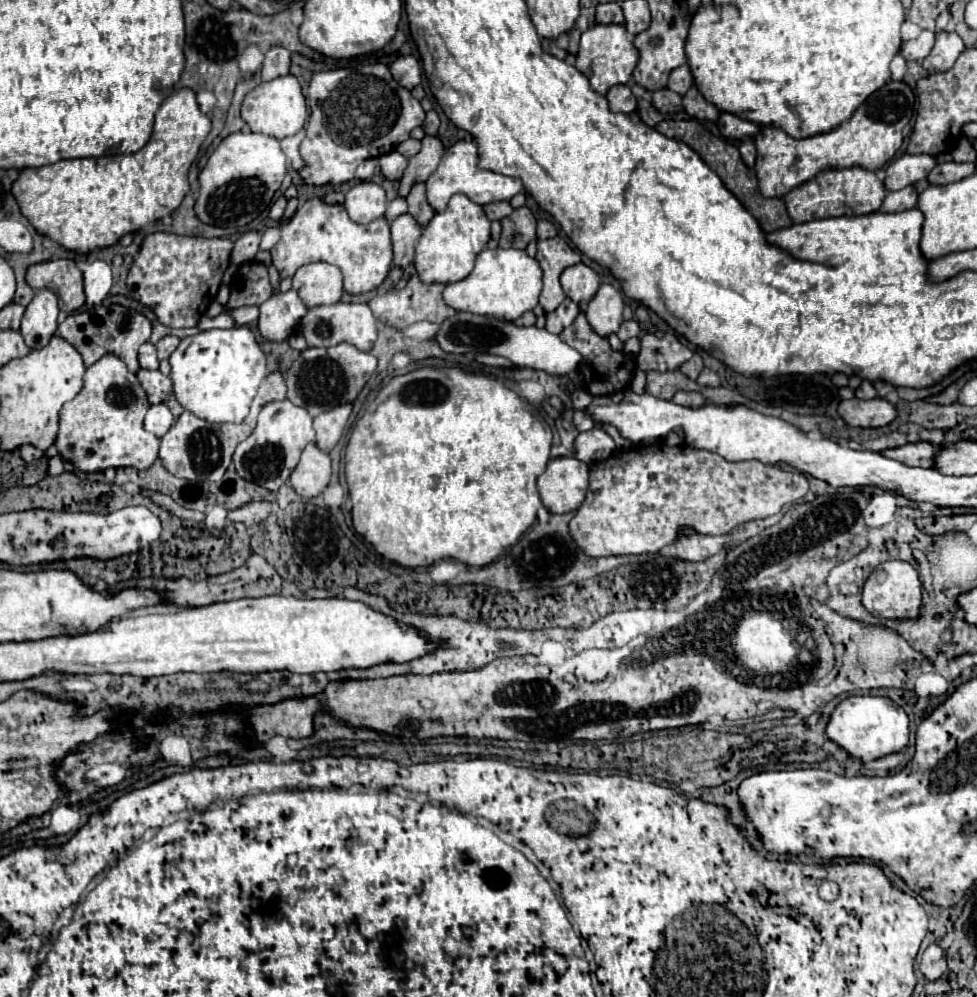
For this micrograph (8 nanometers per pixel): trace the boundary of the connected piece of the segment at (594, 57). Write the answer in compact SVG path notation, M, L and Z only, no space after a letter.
M593 24L581 34L581 46L577 54L577 70L589 78L591 88L605 96L611 86L627 84L639 62L639 50L633 46L633 38L627 34L623 24Z

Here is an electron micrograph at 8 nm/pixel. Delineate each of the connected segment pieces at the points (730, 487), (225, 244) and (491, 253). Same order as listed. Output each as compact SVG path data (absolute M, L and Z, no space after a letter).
M647 446L647 448L639 448L639 450L629 450L629 452L617 452L613 454L611 458L603 460L603 462L595 462L591 464L591 474L589 474L589 490L587 490L587 496L585 496L585 502L581 504L581 508L575 512L573 520L569 522L569 532L573 536L573 540L581 546L581 550L587 554L587 556L611 556L611 554L645 554L645 552L659 552L663 546L671 544L677 536L677 530L681 526L691 526L695 528L697 532L701 534L725 534L725 532L731 532L735 526L747 522L747 520L757 520L757 518L767 518L771 514L777 514L785 504L791 504L791 502L797 502L799 498L803 498L809 490L809 484L807 484L807 478L805 474L801 472L787 472L787 470L781 470L777 466L765 466L757 460L751 460L751 462L727 462L723 460L719 454L713 454L713 452L707 452L707 450L697 450L697 448L691 448L691 446Z
M167 232L149 234L127 276L131 298L149 306L159 322L169 328L197 326L201 314L209 308L211 296L215 298L219 290L221 278L229 266L231 248L233 242L227 238L177 236Z
M483 250L477 256L473 272L455 284L447 284L443 298L457 312L473 312L483 316L495 316L501 320L517 320L527 310L537 306L541 294L543 270L535 258L525 250Z

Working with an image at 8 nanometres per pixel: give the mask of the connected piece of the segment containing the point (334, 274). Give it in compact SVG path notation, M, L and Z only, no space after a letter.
M327 262L307 264L295 272L293 290L297 290L307 308L337 304L343 296L343 274Z

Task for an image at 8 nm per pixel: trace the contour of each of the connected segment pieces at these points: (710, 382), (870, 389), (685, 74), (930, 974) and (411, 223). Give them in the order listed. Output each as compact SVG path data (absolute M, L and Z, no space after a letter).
M703 368L699 378L697 378L697 384L699 386L708 386L708 387L718 387L720 386L720 377L709 368Z
M863 380L861 386L855 390L855 396L857 398L863 398L863 400L869 400L869 398L875 398L877 396L877 390L875 390L875 386L869 380Z
M687 64L679 66L677 70L673 70L673 74L669 74L669 90L683 96L691 86L693 86L693 76Z
M931 944L921 958L919 970L923 972L923 976L927 980L939 980L941 974L947 970L947 962L945 962L945 954L937 944Z
M401 214L391 222L393 262L395 266L407 266L413 262L415 244L421 238L421 224L411 214Z

